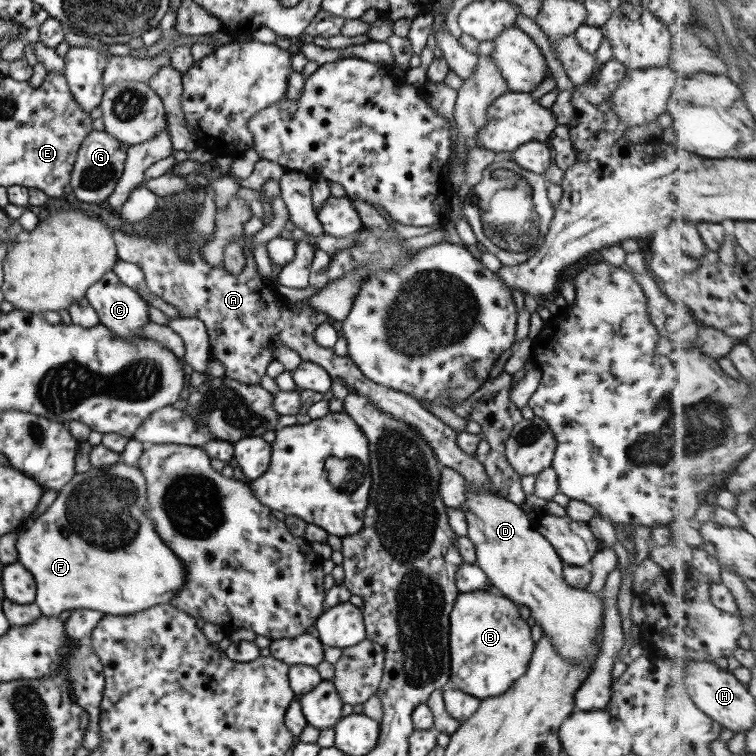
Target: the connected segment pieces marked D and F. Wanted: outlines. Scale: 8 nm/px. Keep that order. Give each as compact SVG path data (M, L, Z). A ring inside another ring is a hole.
M465 487L465 502L459 508L465 515L467 530L465 536L475 547L475 564L485 573L491 586L517 607L527 606L529 614L541 628L542 634L551 638L555 652L571 667L581 667L583 660L589 658L587 677L594 671L595 660L602 650L597 634L602 632L602 598L599 593L586 589L573 588L563 579L562 560L551 544L547 542L530 523L519 505L505 500L489 490L469 490Z
M121 460L115 462L109 469L99 470L90 467L89 471L84 474L75 474L74 478L71 478L71 481L59 490L58 495L46 510L29 522L25 531L21 531L15 540L16 561L20 562L21 566L31 574L36 584L33 602L38 606L40 614L43 614L45 618L56 618L63 610L73 611L83 608L102 612L103 615L123 616L171 601L171 597L181 589L181 585L185 581L185 570L183 570L183 564L179 562L179 558L159 540L159 536L151 524L151 518L145 516L145 507L147 507L147 498L143 474L137 467L126 466Z

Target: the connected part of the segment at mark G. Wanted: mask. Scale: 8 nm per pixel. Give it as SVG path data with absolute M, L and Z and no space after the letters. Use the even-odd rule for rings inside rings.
M91 129L80 144L72 171L69 185L73 189L75 199L84 203L100 203L112 194L117 179L123 174L123 164L127 157L127 147L115 140L105 131Z

